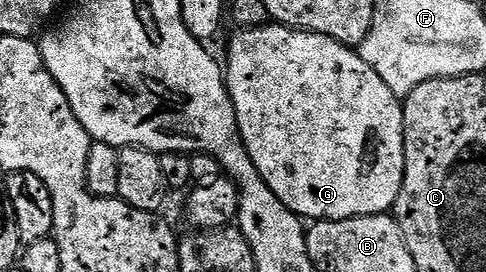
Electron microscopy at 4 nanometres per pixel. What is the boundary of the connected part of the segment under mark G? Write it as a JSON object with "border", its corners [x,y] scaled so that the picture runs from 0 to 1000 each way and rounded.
{"border":[[[547,85],[521,107],[486,103],[471,143],[467,224],[461,235],[461,294],[488,423],[490,489],[498,533],[521,596],[521,614],[545,662],[549,695],[558,695],[582,757],[595,761],[605,787],[632,813],[716,813],[728,798],[757,798],[778,783],[802,787],[813,761],[813,735],[825,702],[829,632],[833,629],[833,496],[829,493],[831,375],[815,357],[800,320],[792,320],[784,276],[759,246],[724,173],[693,158],[669,129],[599,107],[572,85]]]}

